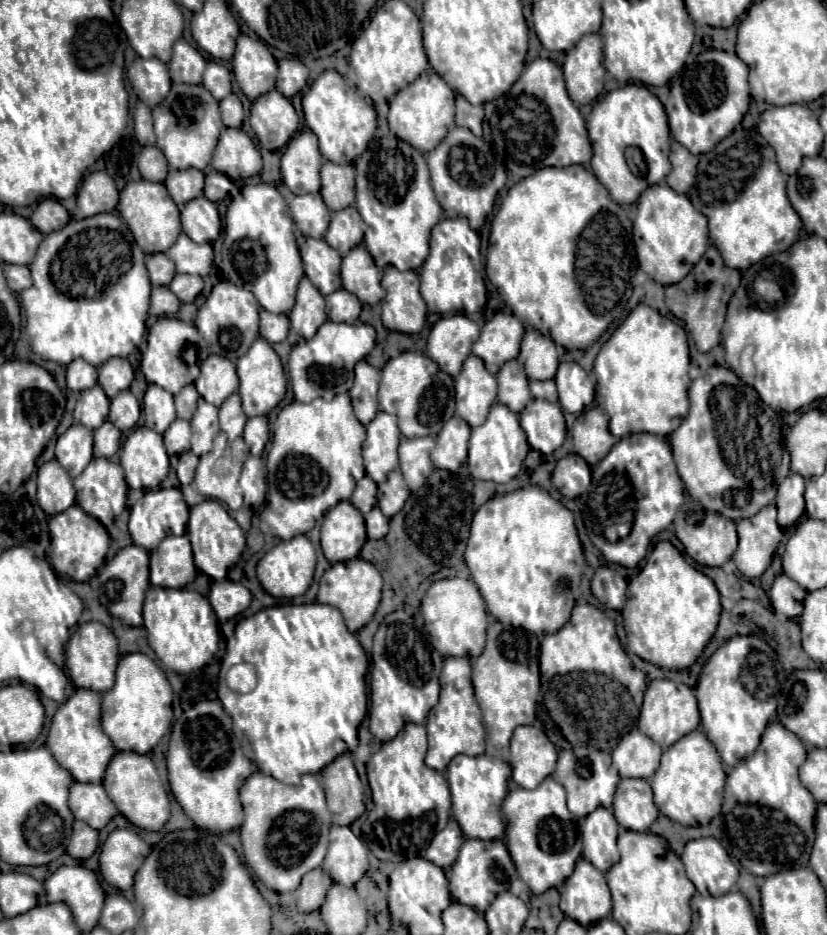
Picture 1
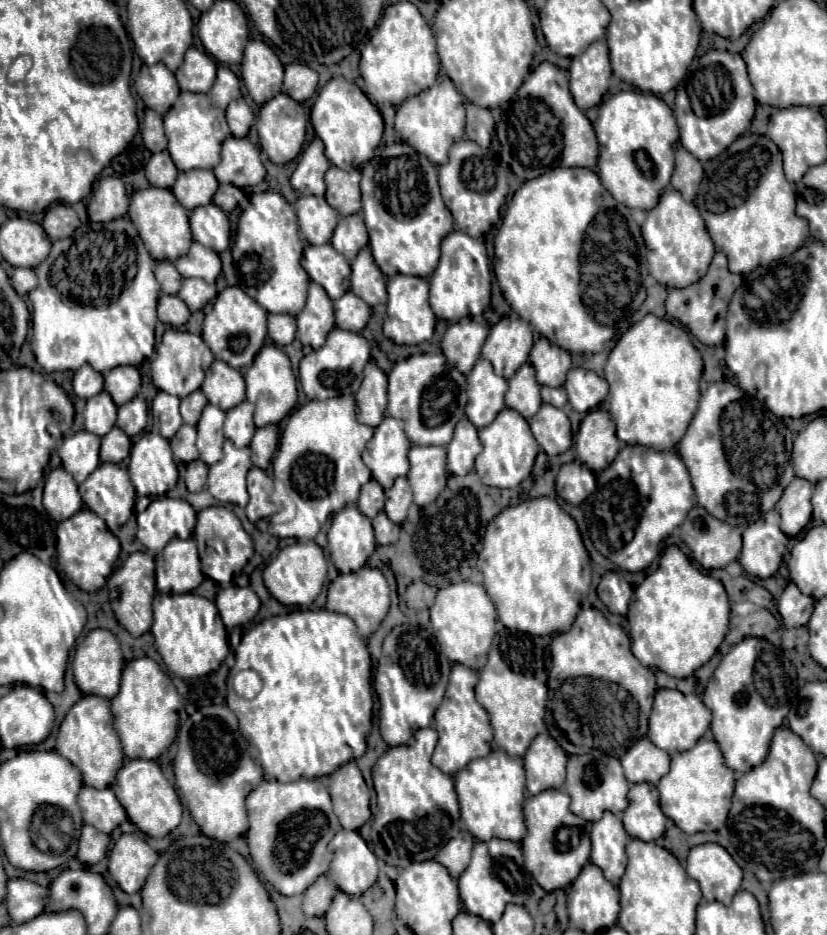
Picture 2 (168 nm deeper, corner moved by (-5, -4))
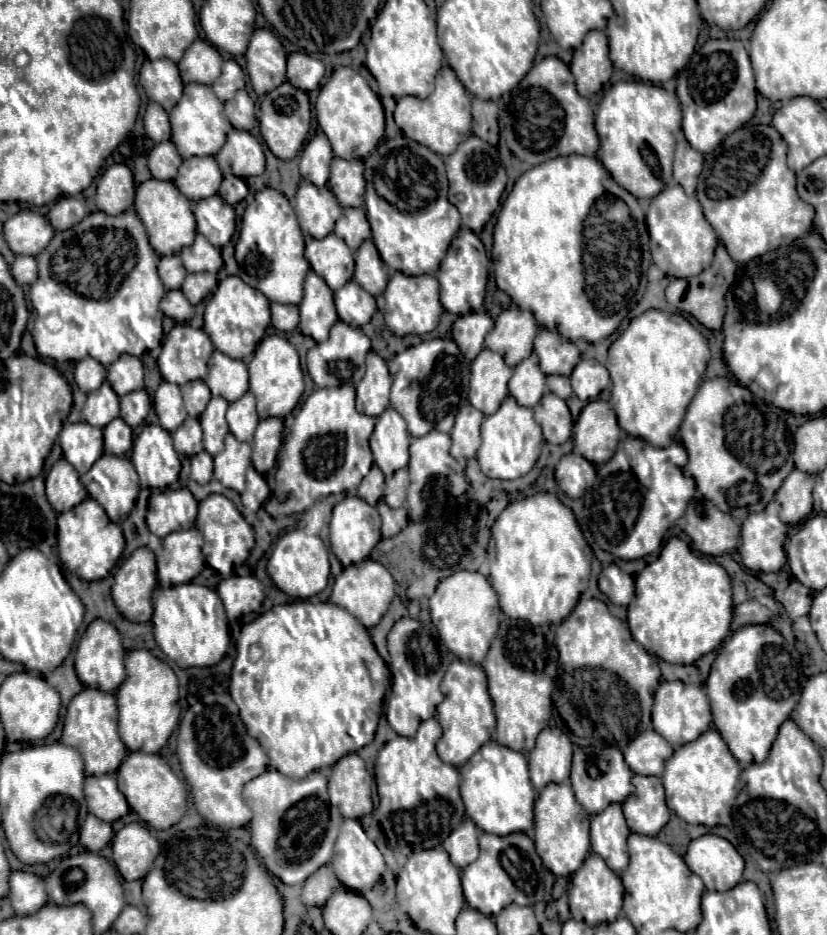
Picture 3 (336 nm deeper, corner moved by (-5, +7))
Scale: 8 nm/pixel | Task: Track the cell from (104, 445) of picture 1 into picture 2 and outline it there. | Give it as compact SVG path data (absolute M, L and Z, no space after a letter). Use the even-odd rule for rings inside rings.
M113 428L111 432L107 432L107 436L101 438L101 462L119 464L123 458L129 456L129 450L131 438L119 428Z

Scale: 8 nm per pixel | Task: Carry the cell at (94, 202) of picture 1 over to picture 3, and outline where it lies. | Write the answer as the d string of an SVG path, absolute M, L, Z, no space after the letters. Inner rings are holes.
M115 163L107 167L97 183L95 203L99 211L119 215L131 209L133 199L135 199L135 183L131 169L123 163Z

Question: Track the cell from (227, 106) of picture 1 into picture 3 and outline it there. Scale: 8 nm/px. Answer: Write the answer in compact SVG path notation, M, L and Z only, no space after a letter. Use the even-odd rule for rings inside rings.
M239 91L235 93L233 99L229 99L225 103L225 115L229 117L231 125L235 129L243 129L243 131L251 131L255 125L255 105L251 101L251 97L247 95L247 91Z

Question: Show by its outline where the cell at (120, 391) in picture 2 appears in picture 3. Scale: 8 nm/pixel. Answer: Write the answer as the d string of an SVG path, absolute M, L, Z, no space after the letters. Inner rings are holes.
M121 355L107 369L107 381L119 397L144 387L144 367L142 361L133 355Z

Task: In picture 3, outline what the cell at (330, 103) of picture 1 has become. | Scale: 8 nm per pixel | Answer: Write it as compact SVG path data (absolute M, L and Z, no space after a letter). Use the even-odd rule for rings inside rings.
M337 67L333 71L331 79L321 87L315 111L317 123L331 141L333 153L343 159L367 157L385 133L385 115L379 97L373 93L369 83L351 67Z

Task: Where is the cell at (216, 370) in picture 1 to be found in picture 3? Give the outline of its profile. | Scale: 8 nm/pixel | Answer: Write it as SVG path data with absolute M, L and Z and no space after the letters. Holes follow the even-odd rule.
M215 351L209 361L209 377L205 379L205 383L215 397L223 397L233 403L249 391L247 367L243 361Z

